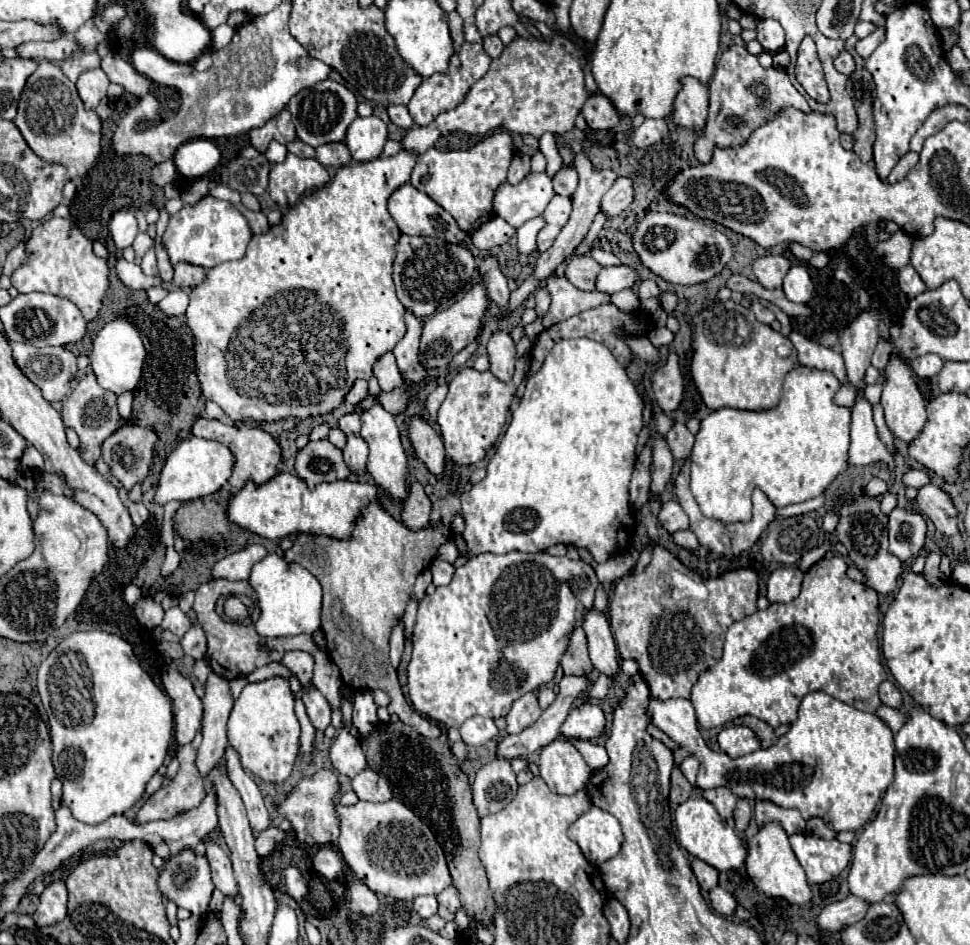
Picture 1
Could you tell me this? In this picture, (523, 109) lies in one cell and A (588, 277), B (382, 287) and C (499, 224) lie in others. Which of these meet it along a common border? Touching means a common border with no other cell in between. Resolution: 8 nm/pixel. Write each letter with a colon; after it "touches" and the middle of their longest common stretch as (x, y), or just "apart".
A: apart
B: touches (410, 150)
C: apart

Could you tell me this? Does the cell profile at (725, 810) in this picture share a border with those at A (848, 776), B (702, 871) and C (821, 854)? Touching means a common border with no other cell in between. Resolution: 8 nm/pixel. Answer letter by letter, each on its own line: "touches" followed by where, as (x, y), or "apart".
A: touches (717, 788)
B: apart
C: apart

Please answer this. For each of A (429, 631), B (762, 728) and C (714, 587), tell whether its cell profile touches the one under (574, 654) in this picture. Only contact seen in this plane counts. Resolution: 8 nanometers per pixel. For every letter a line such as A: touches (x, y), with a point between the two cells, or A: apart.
A: touches (568, 643)
B: apart
C: apart

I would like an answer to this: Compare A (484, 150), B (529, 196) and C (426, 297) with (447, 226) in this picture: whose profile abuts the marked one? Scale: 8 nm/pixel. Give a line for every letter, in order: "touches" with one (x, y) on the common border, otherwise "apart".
A: touches (440, 206)
B: apart
C: touches (435, 236)

